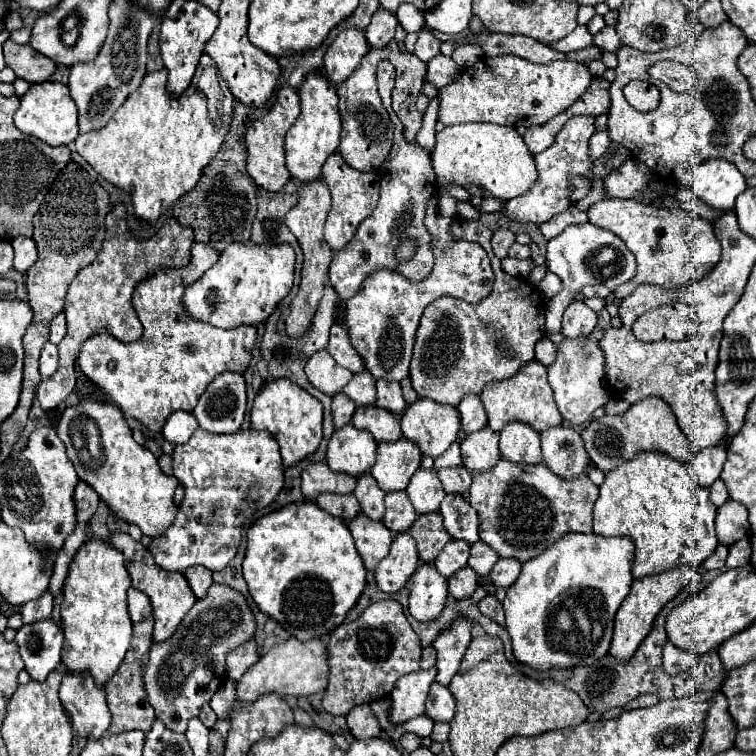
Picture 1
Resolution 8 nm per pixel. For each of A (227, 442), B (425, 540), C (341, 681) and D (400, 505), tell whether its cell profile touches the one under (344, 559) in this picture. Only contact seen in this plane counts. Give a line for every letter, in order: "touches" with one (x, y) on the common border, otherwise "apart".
A: touches (245, 530)
B: apart
C: touches (335, 628)
D: apart

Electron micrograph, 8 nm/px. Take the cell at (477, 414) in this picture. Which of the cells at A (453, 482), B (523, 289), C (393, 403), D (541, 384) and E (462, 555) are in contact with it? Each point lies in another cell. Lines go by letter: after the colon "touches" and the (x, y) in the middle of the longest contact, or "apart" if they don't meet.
A: apart
B: touches (467, 395)
C: apart
D: touches (484, 408)
E: apart

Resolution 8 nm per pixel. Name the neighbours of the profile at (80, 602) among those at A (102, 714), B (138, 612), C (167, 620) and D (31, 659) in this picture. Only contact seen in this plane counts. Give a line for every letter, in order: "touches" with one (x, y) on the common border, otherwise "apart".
A: touches (95, 685)
B: touches (127, 606)
C: touches (123, 559)
D: touches (63, 645)

